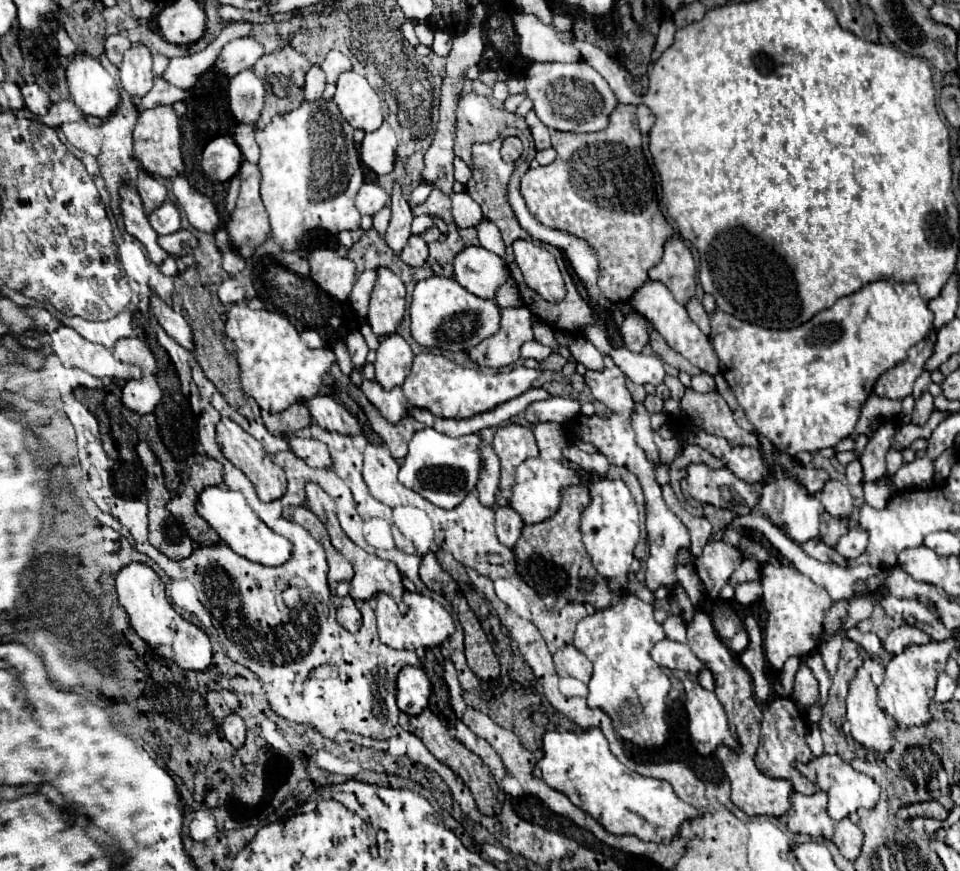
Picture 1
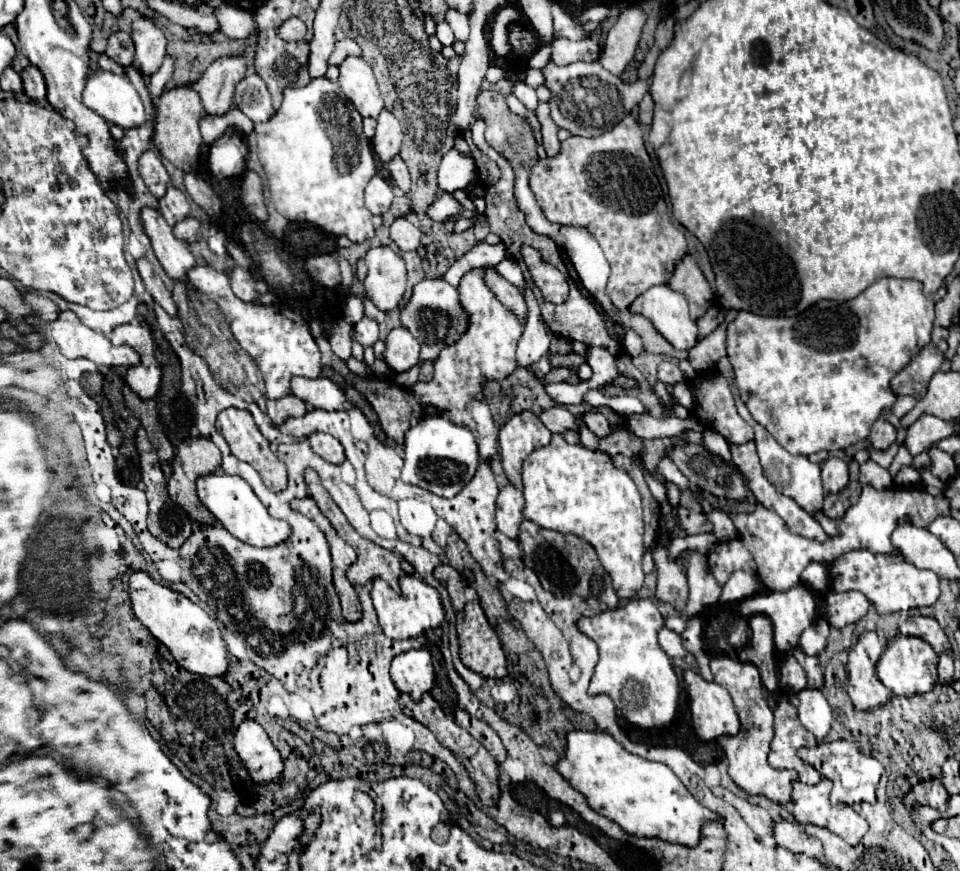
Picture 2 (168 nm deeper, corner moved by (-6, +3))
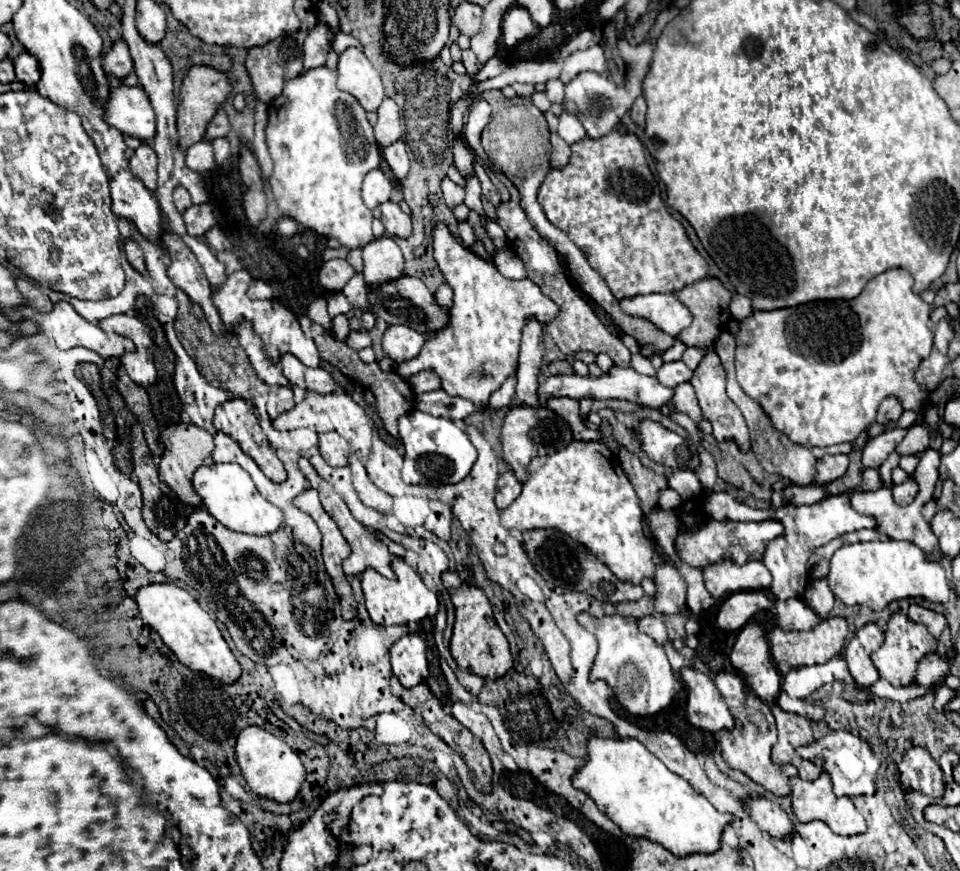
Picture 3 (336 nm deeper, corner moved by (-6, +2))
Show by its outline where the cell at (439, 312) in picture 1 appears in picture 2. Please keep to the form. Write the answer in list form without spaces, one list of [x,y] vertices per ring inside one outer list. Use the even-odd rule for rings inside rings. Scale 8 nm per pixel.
[[[424,278],[414,286],[412,298],[402,310],[402,324],[422,346],[420,358],[428,360],[428,358],[436,358],[444,346],[456,344],[466,334],[470,318],[464,306],[460,304],[458,288],[450,286],[444,278]]]

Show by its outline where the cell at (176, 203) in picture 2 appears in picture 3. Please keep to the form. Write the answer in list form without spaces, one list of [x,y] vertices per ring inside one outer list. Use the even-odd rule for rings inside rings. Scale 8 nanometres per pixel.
[[[176,187],[176,189],[174,189],[174,205],[176,205],[176,209],[178,209],[180,213],[184,213],[184,211],[192,205],[190,193],[188,193],[184,187]]]

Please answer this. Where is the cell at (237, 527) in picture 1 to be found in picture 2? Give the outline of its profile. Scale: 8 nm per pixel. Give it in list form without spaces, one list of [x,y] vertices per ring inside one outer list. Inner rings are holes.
[[[208,474],[198,480],[198,498],[214,514],[214,518],[238,540],[256,548],[274,548],[286,542],[292,534],[292,528],[284,520],[276,520],[268,514],[264,504],[252,492],[246,480],[228,474]]]

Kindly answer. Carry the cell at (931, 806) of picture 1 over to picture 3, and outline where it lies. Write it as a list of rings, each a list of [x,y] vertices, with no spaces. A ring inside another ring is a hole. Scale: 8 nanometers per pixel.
[[[912,747],[904,753],[900,765],[900,781],[904,791],[920,791],[930,797],[944,795],[944,775],[928,749]]]

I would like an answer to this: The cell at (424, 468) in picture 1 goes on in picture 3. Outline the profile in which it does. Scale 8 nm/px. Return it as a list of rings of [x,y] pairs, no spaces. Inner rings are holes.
[[[410,411],[398,421],[400,439],[404,443],[406,455],[404,455],[404,469],[402,477],[406,483],[412,485],[448,485],[462,481],[474,461],[476,461],[476,449],[470,443],[468,435],[462,427],[458,427],[452,419],[432,417],[424,411]]]

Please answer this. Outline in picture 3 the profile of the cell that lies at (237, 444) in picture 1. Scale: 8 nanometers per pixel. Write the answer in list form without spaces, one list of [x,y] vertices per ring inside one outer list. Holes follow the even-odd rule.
[[[230,399],[218,405],[214,415],[214,427],[234,437],[240,443],[242,451],[256,461],[256,465],[268,479],[276,483],[286,481],[286,469],[276,457],[276,451],[270,447],[262,427],[258,425],[254,405],[244,399]]]

